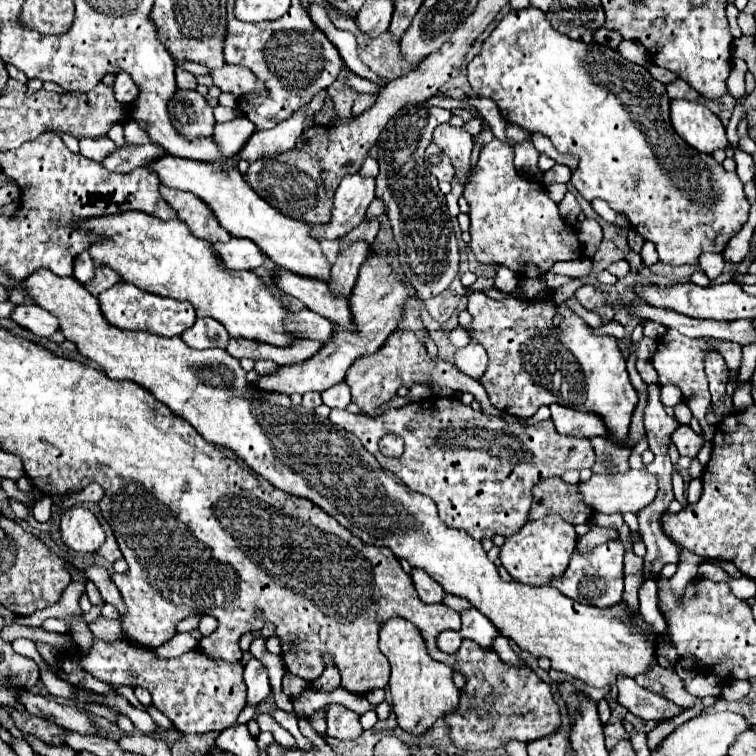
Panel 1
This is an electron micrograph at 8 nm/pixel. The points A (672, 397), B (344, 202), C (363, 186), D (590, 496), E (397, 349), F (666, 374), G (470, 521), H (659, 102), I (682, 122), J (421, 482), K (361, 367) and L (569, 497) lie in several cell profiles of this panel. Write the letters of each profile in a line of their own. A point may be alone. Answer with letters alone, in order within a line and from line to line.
A
B C
D
E K
F
G J
H
I
L

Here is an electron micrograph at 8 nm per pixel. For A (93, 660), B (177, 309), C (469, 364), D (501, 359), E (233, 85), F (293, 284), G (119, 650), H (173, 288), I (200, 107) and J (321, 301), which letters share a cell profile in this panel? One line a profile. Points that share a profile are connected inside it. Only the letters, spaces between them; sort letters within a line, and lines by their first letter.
A G
B
C
D
E
F J
H
I

